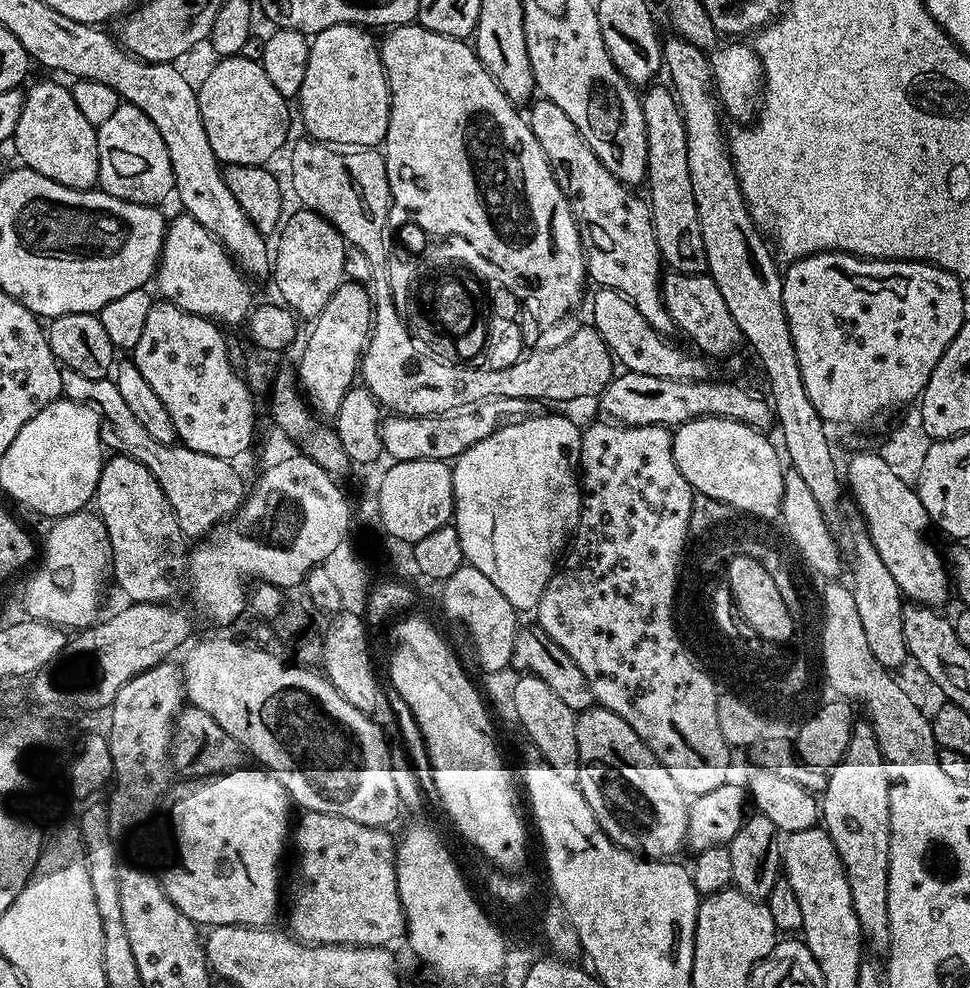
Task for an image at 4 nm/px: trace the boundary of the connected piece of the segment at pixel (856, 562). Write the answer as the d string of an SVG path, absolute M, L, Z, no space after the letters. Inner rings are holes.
M860 530L856 541L852 544L852 581L850 581L854 606L858 606L858 619L862 622L862 631L866 634L866 643L870 646L870 654L874 654L876 661L883 668L897 670L909 659L906 638L902 634L902 614L906 607L905 597L902 595L898 582L890 575L890 570L878 558L878 550L874 550L874 542L869 538L867 531Z

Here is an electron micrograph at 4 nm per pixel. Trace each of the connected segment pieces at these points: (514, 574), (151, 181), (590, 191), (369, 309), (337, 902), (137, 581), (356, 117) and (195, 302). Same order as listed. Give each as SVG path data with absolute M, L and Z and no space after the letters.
M551 414L531 416L494 430L494 434L490 434L490 438L482 438L482 442L474 442L474 446L470 446L470 450L466 450L461 456L456 457L451 465L452 485L454 486L454 506L452 507L454 527L460 535L464 559L478 570L482 570L482 574L486 574L486 578L490 578L490 582L494 582L494 586L498 586L498 590L502 590L502 594L506 594L506 602L510 602L510 606L514 606L517 610L535 609L550 582L553 572L558 567L558 561L561 559L562 553L570 543L572 533L576 531L578 526L582 495L578 479L581 431L581 425L576 425L568 416L551 416Z
M122 102L107 122L96 130L98 138L98 162L100 163L99 187L114 198L122 198L135 204L163 205L167 196L173 195L176 183L170 166L170 154L162 134L154 130L154 122L138 110L138 106Z
M536 98L531 101L527 109L526 119L534 138L538 138L538 146L542 146L542 154L546 154L546 162L550 162L550 170L567 198L568 205L572 211L572 217L576 223L576 229L580 235L580 245L584 251L584 267L589 281L593 285L609 288L618 294L622 294L630 302L634 302L634 310L646 318L646 322L661 336L668 338L677 331L677 326L670 318L670 314L664 305L664 295L660 293L662 283L662 261L658 242L654 238L654 226L652 225L652 209L648 207L647 199L643 195L635 196L633 189L624 184L590 150L590 146L582 138L578 126L570 122L566 110L562 106L554 106L554 102L543 98Z
M360 282L337 283L332 289L330 302L322 306L320 313L311 321L312 333L300 352L298 383L309 408L320 418L335 418L342 406L342 398L358 380L360 362L374 319L372 293Z
M321 812L303 813L304 817L294 824L294 844L296 840L296 856L300 859L300 876L292 880L292 889L286 892L286 912L288 908L287 931L302 944L349 944L355 948L382 948L391 945L391 940L396 940L405 935L404 907L398 894L396 881L396 844L394 836L388 828L371 828L362 826L362 822L354 822L350 818L338 818L338 814L322 814Z
M119 454L109 455L98 478L94 508L100 521L106 526L106 534L112 547L111 579L116 579L117 586L129 596L127 599L134 604L175 601L175 596L180 592L180 583L185 583L186 580L190 544L182 534L178 518L174 518L174 510L170 510L170 502L166 494L162 494L162 486L158 486L154 474L150 474L150 470L134 458Z
M339 24L311 37L306 78L302 78L302 90L298 97L300 120L311 139L329 146L347 146L352 150L383 145L384 135L388 133L392 102L388 94L388 79L380 61L380 49L368 32L371 31L358 24Z
M179 214L167 221L160 263L154 277L155 291L161 292L167 303L178 306L195 316L207 316L213 321L243 325L253 307L249 277L232 261L232 257L216 239L194 218Z

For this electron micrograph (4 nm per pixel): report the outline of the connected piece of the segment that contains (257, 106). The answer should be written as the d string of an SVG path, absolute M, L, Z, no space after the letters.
M234 55L217 59L210 78L198 89L202 126L210 138L210 150L225 165L267 165L268 159L288 140L289 101L266 78L259 60Z

